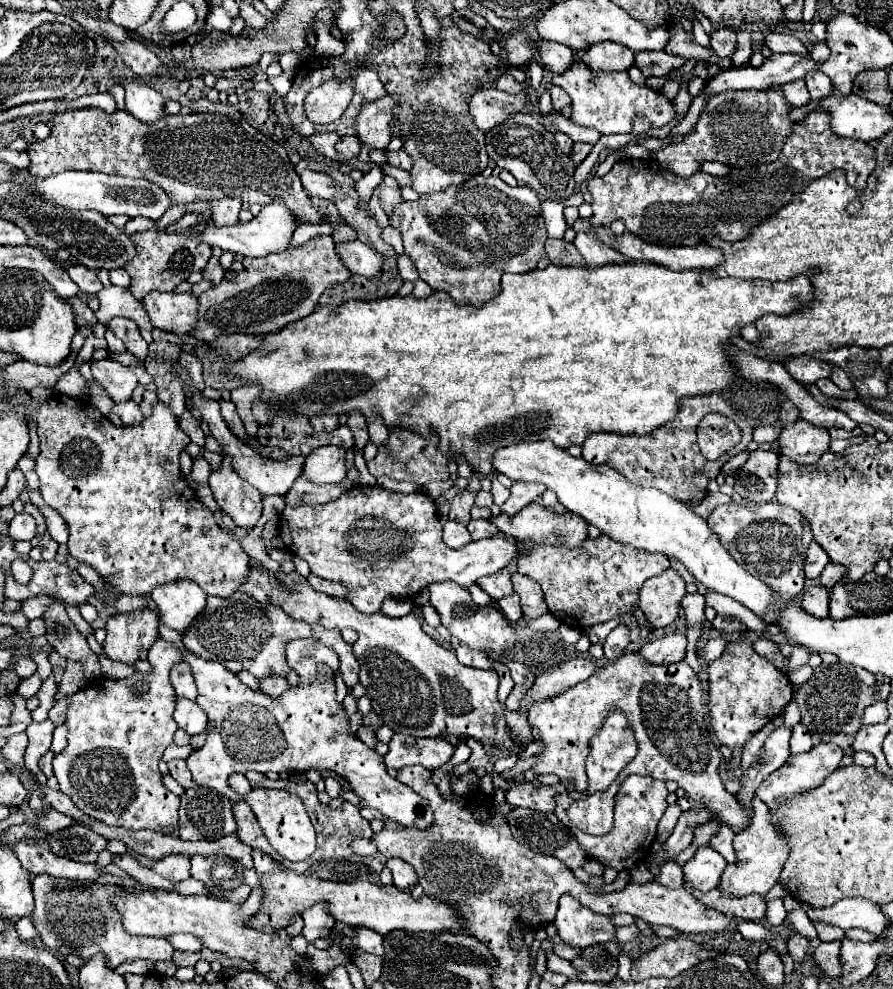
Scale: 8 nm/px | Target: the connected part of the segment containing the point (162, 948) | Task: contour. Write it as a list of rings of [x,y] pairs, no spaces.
[[[48,874],[32,878],[32,894],[34,894],[34,914],[32,924],[36,926],[44,946],[54,954],[76,954],[82,960],[92,958],[102,952],[108,958],[108,966],[116,968],[126,960],[170,960],[174,948],[164,938],[150,936],[130,936],[120,922],[118,910],[114,910],[112,900],[118,892],[124,892],[118,886],[104,886],[96,882],[76,882],[72,884],[68,878],[52,878]]]

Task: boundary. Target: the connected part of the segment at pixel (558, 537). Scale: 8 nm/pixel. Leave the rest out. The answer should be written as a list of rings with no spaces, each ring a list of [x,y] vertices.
[[[532,502],[532,504],[524,506],[514,516],[500,514],[498,518],[490,518],[490,522],[494,522],[504,536],[514,538],[518,542],[520,540],[532,540],[532,542],[538,542],[538,544],[560,544],[560,546],[566,546],[566,548],[576,548],[578,546],[578,536],[586,538],[586,528],[588,528],[586,520],[582,516],[578,516],[576,512],[558,514],[558,512],[542,506],[540,502]]]

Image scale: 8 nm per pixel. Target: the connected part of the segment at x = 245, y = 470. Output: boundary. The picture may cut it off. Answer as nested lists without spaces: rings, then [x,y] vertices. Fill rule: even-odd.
[[[196,392],[196,394],[194,394],[194,406],[192,406],[192,408],[198,408],[200,414],[202,414],[202,418],[210,424],[210,432],[212,432],[212,436],[218,440],[218,444],[220,444],[220,448],[222,448],[222,456],[230,458],[230,460],[232,460],[232,468],[234,468],[244,480],[248,480],[254,488],[258,488],[262,496],[284,496],[284,494],[290,490],[292,482],[302,474],[304,456],[290,456],[290,458],[284,458],[284,460],[272,460],[272,458],[268,458],[268,456],[262,456],[258,450],[246,446],[244,442],[236,440],[236,436],[232,436],[232,432],[230,432],[228,426],[224,424],[224,418],[220,416],[220,406],[218,406],[218,402],[214,402],[214,400],[204,400],[204,398],[200,396],[200,392]]]

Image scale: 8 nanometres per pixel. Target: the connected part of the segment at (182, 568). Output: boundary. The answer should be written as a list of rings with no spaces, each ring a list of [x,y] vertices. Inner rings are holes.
[[[54,394],[46,404],[42,406],[34,406],[30,412],[36,418],[38,424],[38,436],[40,436],[40,454],[36,458],[36,474],[40,478],[40,494],[44,498],[44,502],[54,508],[64,522],[68,524],[68,554],[72,558],[76,558],[82,564],[92,566],[100,578],[104,578],[106,582],[110,582],[116,590],[120,590],[122,594],[128,596],[138,596],[138,594],[146,594],[152,592],[156,586],[168,584],[172,580],[192,580],[196,582],[208,596],[222,596],[222,598],[230,598],[232,592],[236,592],[240,588],[240,584],[246,578],[248,572],[248,554],[242,550],[240,542],[234,540],[230,536],[228,530],[220,530],[220,526],[214,520],[214,514],[210,510],[206,510],[194,496],[194,492],[188,488],[186,480],[180,474],[180,462],[178,462],[178,454],[190,444],[190,438],[180,430],[176,418],[172,416],[170,408],[164,406],[162,402],[158,402],[154,406],[154,414],[150,418],[144,418],[142,422],[136,426],[114,426],[106,416],[100,414],[98,408],[94,408],[90,402],[86,400],[76,400],[76,398],[68,398],[62,394]]]

